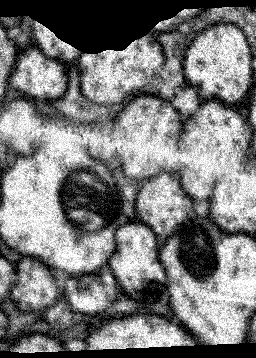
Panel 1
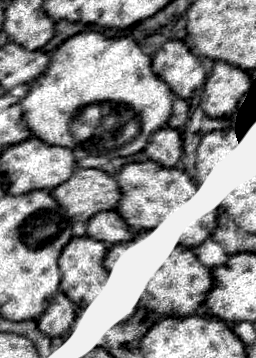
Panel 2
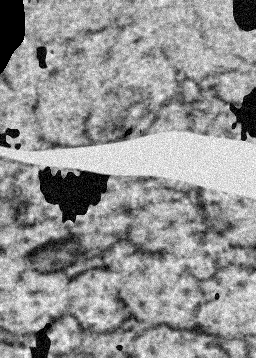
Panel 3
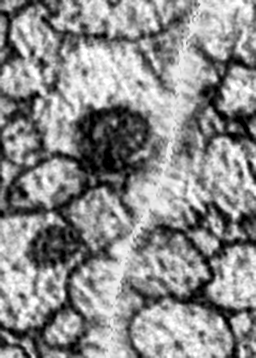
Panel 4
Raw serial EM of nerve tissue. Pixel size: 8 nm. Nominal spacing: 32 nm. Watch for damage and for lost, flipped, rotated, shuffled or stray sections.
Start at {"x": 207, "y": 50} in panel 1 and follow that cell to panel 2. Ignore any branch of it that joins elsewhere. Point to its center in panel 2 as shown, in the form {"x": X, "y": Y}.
{"x": 249, "y": 288}

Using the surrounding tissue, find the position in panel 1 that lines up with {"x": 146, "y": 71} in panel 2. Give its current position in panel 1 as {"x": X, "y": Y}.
{"x": 30, "y": 161}

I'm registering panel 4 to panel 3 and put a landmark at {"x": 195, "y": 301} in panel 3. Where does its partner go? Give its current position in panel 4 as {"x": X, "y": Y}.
{"x": 198, "y": 272}

